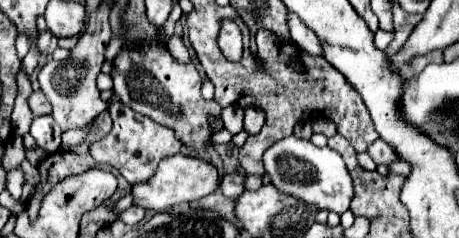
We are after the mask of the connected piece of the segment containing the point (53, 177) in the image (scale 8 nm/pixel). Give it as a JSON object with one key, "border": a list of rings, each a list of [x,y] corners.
{"border":[[[88,137],[74,149],[60,149],[46,156],[39,164],[41,180],[30,201],[26,201],[26,212],[30,221],[36,220],[44,195],[56,187],[56,183],[64,181],[70,175],[80,175],[88,169],[98,167],[98,163],[88,153]]]}

